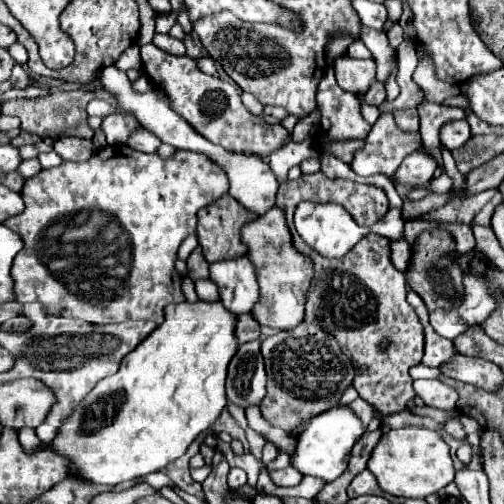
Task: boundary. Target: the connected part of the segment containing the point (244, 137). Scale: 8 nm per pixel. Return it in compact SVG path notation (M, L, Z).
M154 44L140 46L142 68L156 88L164 90L170 96L170 106L176 114L180 114L196 132L208 138L214 144L220 144L226 150L246 152L256 156L266 156L272 150L284 146L288 138L288 130L282 124L266 124L260 116L250 114L240 102L238 86L224 82L216 76L208 76L200 72L192 58L188 56L172 56L160 50Z

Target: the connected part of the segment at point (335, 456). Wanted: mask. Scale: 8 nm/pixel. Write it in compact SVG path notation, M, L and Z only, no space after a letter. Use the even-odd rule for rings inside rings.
M334 406L334 408L326 410L324 414L314 416L308 422L306 430L298 436L294 454L290 456L290 466L294 466L304 476L316 476L324 482L332 482L346 470L350 450L362 432L364 432L364 428L350 408Z

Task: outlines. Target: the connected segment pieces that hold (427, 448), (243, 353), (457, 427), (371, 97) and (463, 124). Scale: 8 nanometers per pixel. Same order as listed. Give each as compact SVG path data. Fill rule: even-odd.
M416 426L388 430L376 444L368 460L368 470L374 474L384 492L406 498L426 498L454 480L454 464L448 444L438 432Z
M260 340L246 342L234 354L226 378L226 396L242 408L258 406L266 396L266 370L260 354Z
M450 416L444 424L442 424L442 430L448 432L452 438L456 440L466 440L466 432L464 432L464 426L460 424L460 420L456 416Z
M374 82L374 86L370 86L370 90L364 96L364 102L380 106L384 100L386 100L386 90L384 90L382 82Z
M452 120L440 128L440 144L448 150L462 146L470 138L470 126L466 120Z

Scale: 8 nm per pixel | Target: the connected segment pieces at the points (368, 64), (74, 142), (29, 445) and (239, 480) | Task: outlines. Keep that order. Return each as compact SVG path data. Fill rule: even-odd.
M342 56L336 60L334 70L336 70L338 84L354 94L366 92L368 86L376 80L376 66L372 58L358 60L358 58Z
M64 136L58 138L54 144L54 150L62 156L62 160L86 160L94 154L94 144L92 140L86 138L74 138L74 136Z
M20 428L20 430L18 430L18 436L20 436L20 444L22 444L28 452L40 446L40 442L38 442L38 438L36 438L36 434L34 434L32 428Z
M230 468L228 472L228 486L230 488L242 488L246 484L246 472L240 468Z

